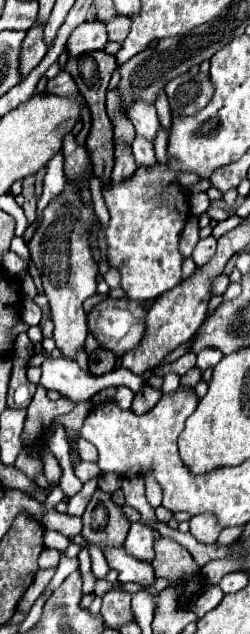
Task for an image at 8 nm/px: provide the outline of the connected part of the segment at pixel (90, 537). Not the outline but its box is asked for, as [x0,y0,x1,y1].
[81,491,131,551]

